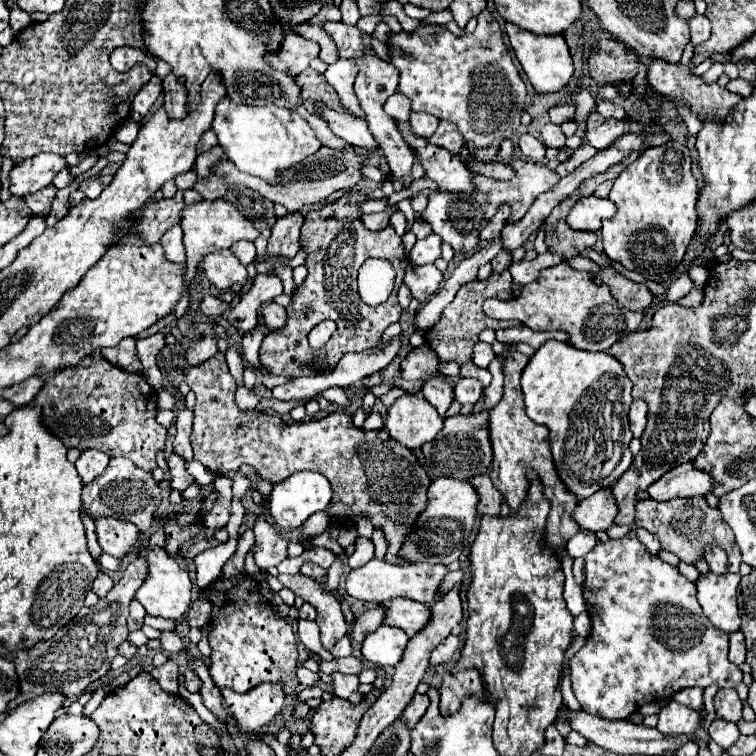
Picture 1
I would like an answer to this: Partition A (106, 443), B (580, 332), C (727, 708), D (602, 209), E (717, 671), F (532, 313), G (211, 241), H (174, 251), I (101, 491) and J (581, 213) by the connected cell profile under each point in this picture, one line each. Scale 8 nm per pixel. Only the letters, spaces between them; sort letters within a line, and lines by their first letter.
A
B F
C
D J
E
G
H
I

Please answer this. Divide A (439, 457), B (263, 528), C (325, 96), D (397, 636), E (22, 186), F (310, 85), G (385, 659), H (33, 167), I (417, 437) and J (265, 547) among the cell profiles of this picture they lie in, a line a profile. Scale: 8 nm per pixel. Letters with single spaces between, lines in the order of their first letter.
A
B J
C F
D G
E H
I

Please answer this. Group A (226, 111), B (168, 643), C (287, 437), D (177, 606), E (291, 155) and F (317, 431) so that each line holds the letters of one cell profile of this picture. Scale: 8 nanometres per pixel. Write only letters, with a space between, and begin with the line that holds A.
A E
B
C F
D

